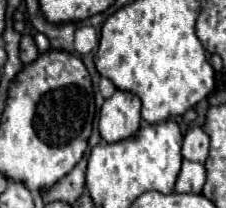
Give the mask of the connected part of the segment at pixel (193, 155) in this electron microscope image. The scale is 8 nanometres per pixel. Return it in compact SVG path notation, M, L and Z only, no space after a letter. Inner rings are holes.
M193 125L183 139L183 157L189 161L205 163L209 155L209 135L201 125Z

